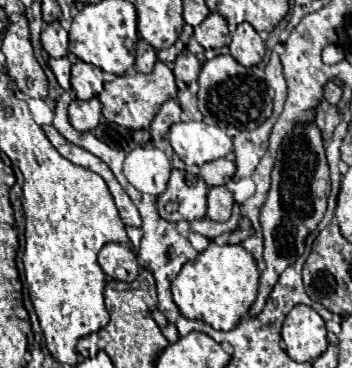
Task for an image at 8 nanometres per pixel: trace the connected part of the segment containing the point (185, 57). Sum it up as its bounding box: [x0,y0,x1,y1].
[174,51,200,85]

